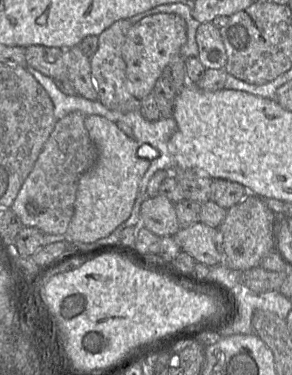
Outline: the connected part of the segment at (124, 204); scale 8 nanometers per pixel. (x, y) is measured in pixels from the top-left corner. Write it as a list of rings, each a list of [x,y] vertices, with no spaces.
[[[88,115],[85,118],[85,126],[98,150],[98,157],[95,164],[79,179],[74,214],[64,233],[64,241],[68,242],[91,243],[108,236],[122,224],[131,213],[140,181],[150,165],[150,160],[137,155],[140,146],[135,139],[129,137],[116,123],[100,115]]]

